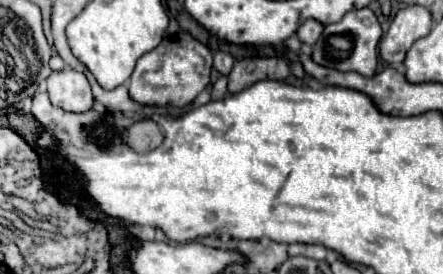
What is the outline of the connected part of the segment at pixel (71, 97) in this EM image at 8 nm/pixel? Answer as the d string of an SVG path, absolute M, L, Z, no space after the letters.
M69 65L61 71L53 71L47 77L47 93L51 103L65 111L81 113L93 107L93 95L87 77Z

